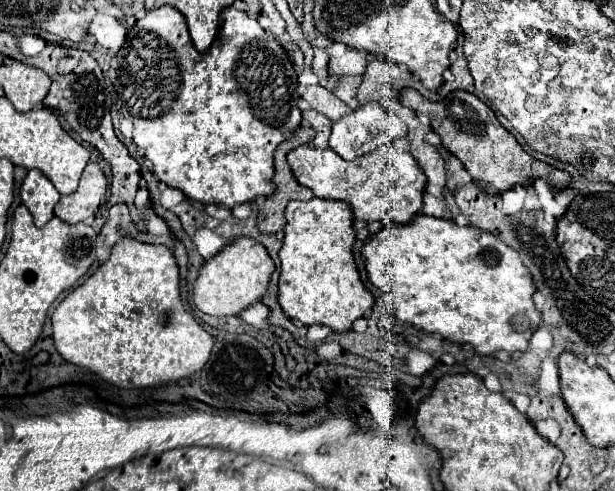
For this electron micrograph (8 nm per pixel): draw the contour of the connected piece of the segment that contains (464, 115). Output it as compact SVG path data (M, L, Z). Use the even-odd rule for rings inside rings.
M402 89L400 103L408 109L414 109L416 113L422 113L422 115L430 117L432 131L436 131L440 135L442 145L462 161L462 165L472 175L472 179L478 187L494 191L490 195L504 193L504 191L508 191L516 185L528 185L536 179L548 181L554 189L566 189L572 181L572 177L568 173L558 171L558 169L530 157L518 145L514 135L498 123L494 111L472 93L454 91L444 101L432 103L432 101L424 99L414 89Z

